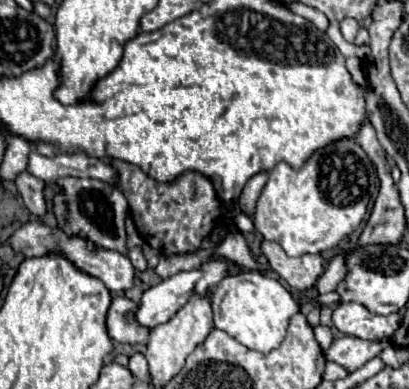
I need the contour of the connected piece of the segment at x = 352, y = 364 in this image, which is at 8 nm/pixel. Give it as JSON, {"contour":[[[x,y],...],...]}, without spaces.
{"contour":[[[342,336],[332,342],[332,346],[326,350],[326,360],[332,360],[336,364],[342,364],[348,372],[358,370],[362,364],[366,364],[370,358],[378,356],[382,348],[386,348],[390,342],[366,342],[354,336]]]}

